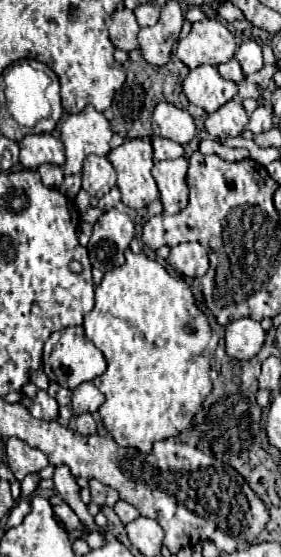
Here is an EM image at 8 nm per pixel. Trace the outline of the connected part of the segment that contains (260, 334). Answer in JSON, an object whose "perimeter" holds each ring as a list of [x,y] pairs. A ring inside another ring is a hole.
{"perimeter":[[[251,317],[237,319],[225,329],[225,345],[227,345],[227,355],[231,359],[243,361],[255,357],[263,347],[263,341],[265,341],[265,331]]]}

